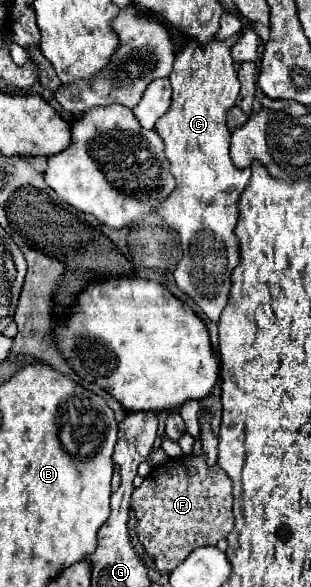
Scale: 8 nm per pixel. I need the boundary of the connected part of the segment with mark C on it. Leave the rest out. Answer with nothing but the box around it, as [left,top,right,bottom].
[156,34,250,322]

